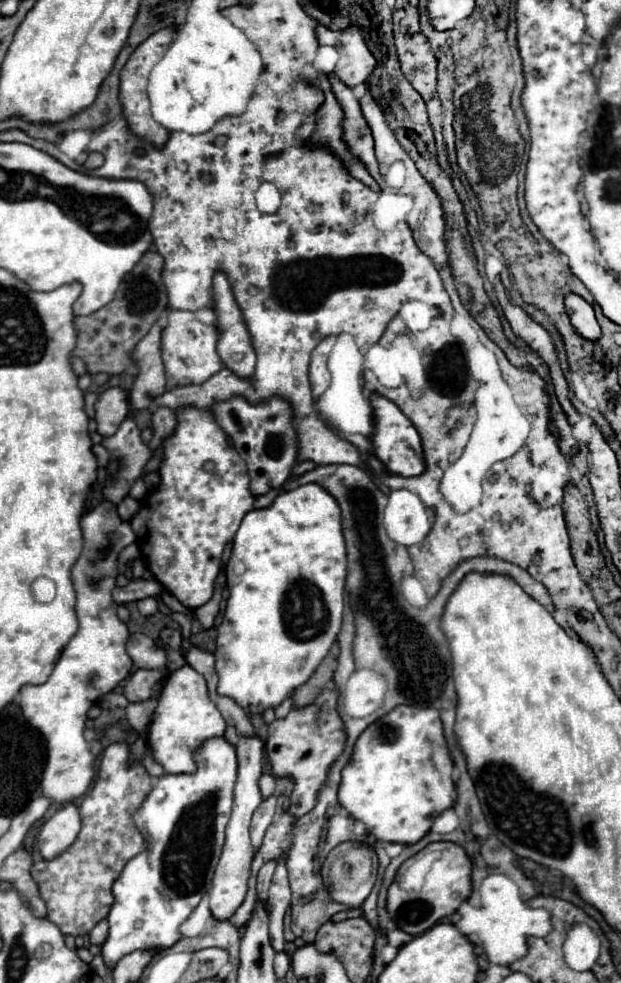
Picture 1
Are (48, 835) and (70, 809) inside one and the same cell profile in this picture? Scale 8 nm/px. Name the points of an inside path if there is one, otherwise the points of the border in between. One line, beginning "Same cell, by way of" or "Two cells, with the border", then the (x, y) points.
Same cell, by way of (57, 819)

